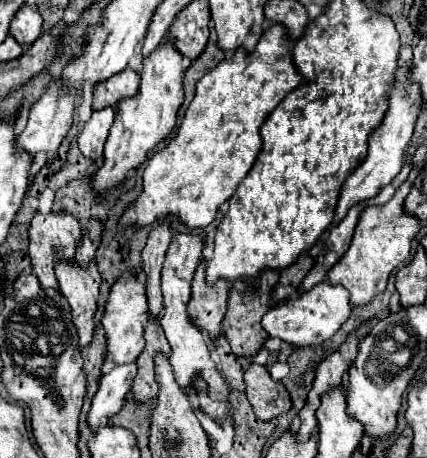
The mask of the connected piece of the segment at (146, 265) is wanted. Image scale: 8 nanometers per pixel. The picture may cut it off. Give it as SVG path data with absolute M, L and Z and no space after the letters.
M159 225L149 233L147 245L141 253L143 257L143 271L145 271L145 285L147 285L147 301L149 301L149 317L157 319L163 311L163 297L161 297L161 267L165 261L167 247L171 243L173 231L169 225Z

